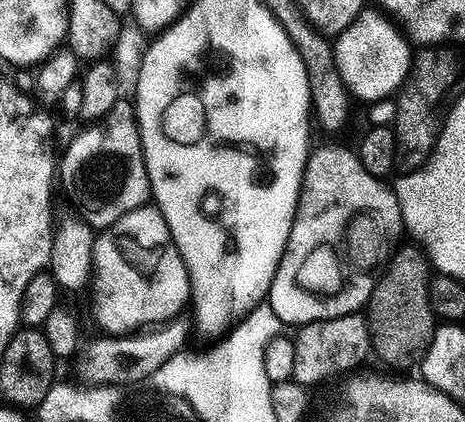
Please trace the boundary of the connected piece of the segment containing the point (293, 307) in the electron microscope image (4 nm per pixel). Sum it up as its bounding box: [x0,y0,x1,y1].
[267,145,403,326]

